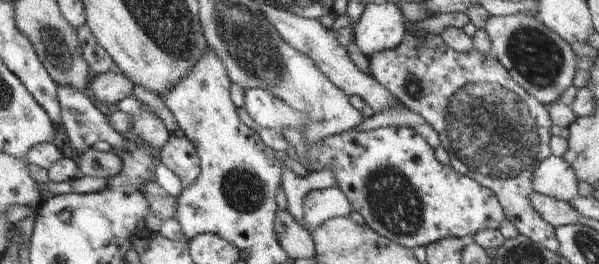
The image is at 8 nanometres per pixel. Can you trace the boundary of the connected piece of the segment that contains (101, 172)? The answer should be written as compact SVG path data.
M93 148L79 154L76 159L83 176L91 175L91 177L101 177L101 179L109 179L117 175L122 164L113 152L100 152Z

